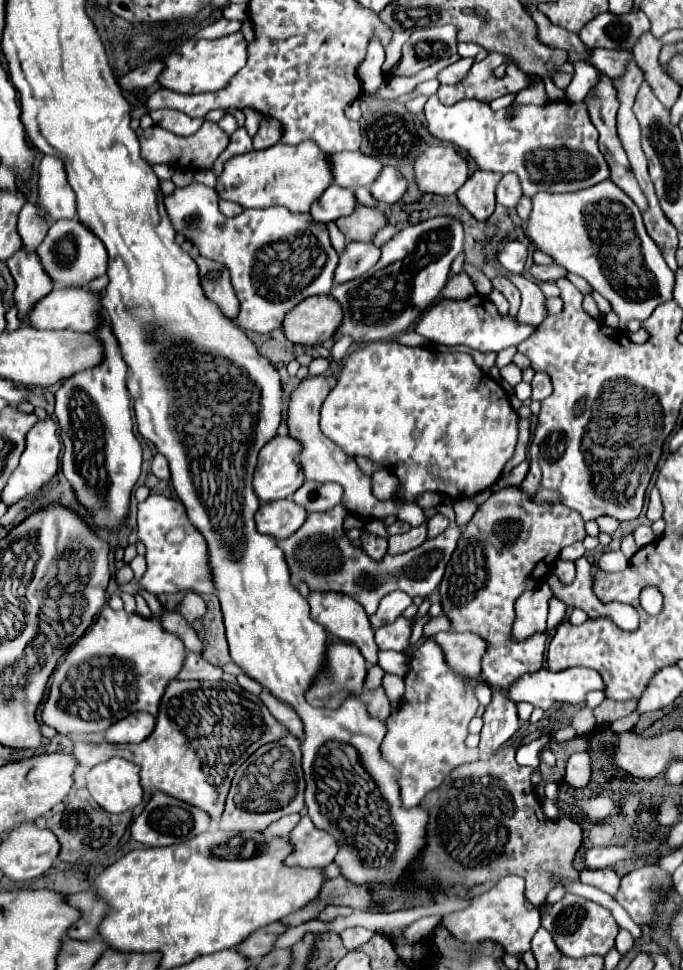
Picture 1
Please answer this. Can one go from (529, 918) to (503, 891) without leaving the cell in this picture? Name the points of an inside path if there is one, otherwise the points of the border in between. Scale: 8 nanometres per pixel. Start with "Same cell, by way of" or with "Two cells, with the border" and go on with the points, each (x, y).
Same cell, by way of (515, 905)

